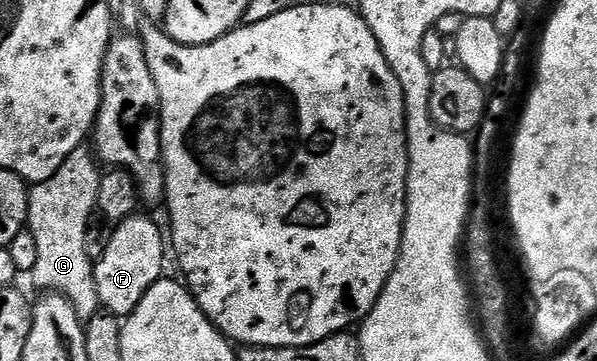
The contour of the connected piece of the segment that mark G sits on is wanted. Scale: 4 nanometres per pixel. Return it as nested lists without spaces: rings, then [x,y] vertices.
[[[89,147],[77,148],[68,154],[64,166],[60,166],[52,178],[33,185],[28,192],[28,229],[36,244],[36,264],[32,273],[34,284],[38,288],[47,288],[47,293],[63,296],[80,318],[97,316],[100,312],[94,260],[86,249],[86,227],[90,224],[90,215],[95,215],[98,187],[102,181],[98,168],[99,161]]]

